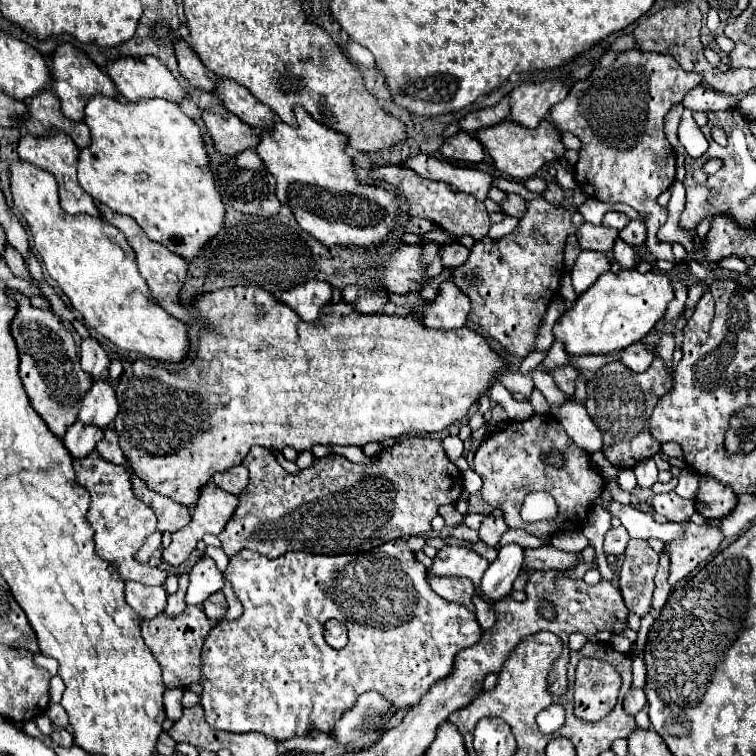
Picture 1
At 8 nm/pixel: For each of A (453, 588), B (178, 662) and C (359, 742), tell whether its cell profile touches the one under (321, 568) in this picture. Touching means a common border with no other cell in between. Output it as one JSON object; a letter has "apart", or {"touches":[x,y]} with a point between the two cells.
{"A":{"touches":[447,599]},"B":{"touches":[200,652]},"C":{"touches":[358,697]}}

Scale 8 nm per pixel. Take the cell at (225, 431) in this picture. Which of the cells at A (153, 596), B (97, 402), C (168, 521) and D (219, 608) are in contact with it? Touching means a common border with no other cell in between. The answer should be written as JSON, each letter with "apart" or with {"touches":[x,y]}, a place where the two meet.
{"A":"apart","B":{"touches":[117,400]},"C":{"touches":[160,493]},"D":"apart"}

